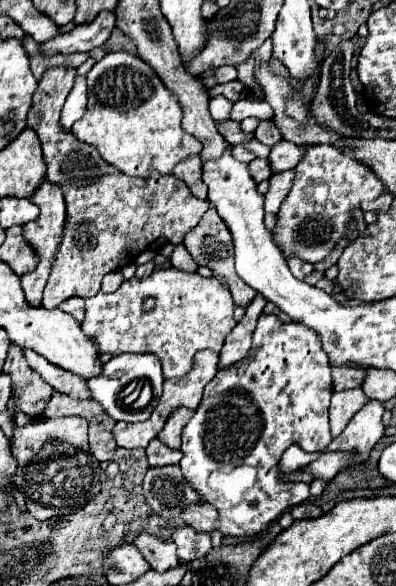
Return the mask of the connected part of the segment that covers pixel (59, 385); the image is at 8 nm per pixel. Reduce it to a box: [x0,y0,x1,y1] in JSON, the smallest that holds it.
[24,350,90,398]

